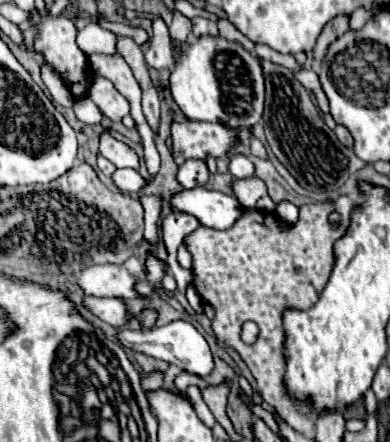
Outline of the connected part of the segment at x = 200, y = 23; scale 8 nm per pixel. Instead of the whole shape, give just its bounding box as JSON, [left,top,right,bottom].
[192,17,216,37]

